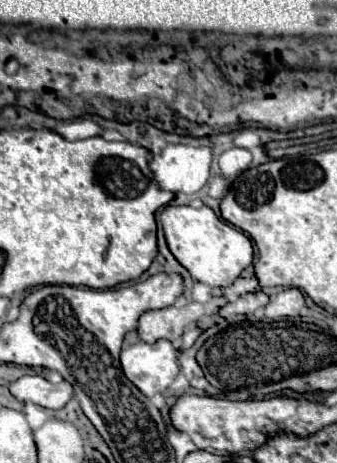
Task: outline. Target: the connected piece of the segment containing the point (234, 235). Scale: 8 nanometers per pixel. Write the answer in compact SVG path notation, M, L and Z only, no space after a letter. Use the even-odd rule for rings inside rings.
M169 205L161 213L161 225L171 253L191 273L195 281L201 281L211 287L229 287L243 273L243 269L253 263L255 251L251 239L243 231L219 219L205 205L199 209L189 205Z

